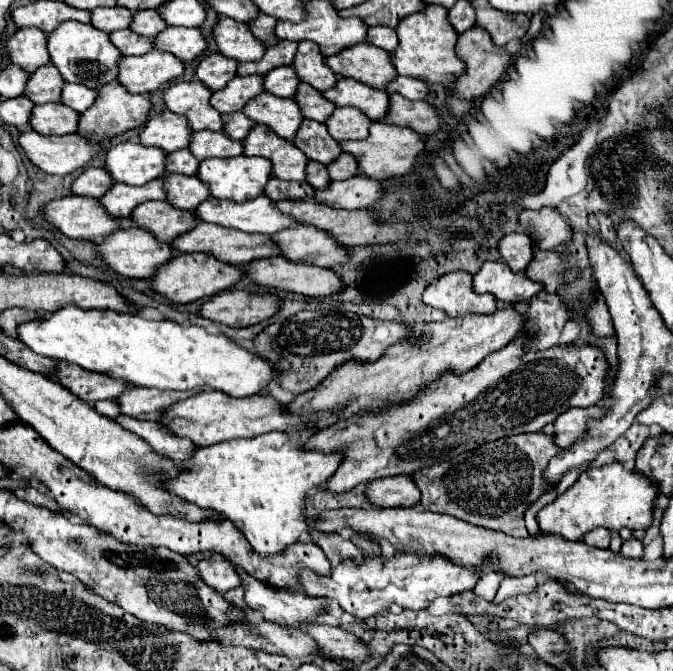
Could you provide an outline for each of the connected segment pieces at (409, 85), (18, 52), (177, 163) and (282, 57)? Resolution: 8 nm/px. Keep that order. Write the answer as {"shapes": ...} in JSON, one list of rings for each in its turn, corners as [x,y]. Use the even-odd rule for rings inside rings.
{"shapes":[[[[399,76],[399,78],[395,78],[393,82],[387,84],[385,92],[387,94],[395,94],[397,92],[397,94],[409,98],[409,100],[423,100],[427,96],[427,86],[425,86],[425,82],[421,82],[417,78]]],[[[37,28],[17,30],[11,38],[7,38],[3,52],[7,54],[11,64],[21,66],[25,72],[33,72],[39,66],[49,64],[49,52],[45,50],[47,34]]],[[[189,148],[167,154],[167,160],[165,160],[167,172],[177,172],[177,174],[185,174],[185,176],[195,176],[197,166],[199,166],[199,160],[193,158],[193,154],[189,154]]],[[[277,42],[275,46],[267,46],[263,58],[259,62],[243,62],[237,66],[239,76],[251,76],[251,74],[267,74],[269,70],[277,66],[289,66],[293,62],[293,54],[297,52],[295,42]]]]}

